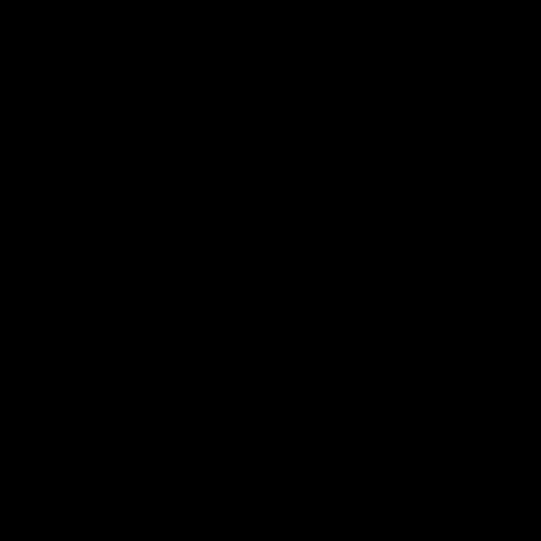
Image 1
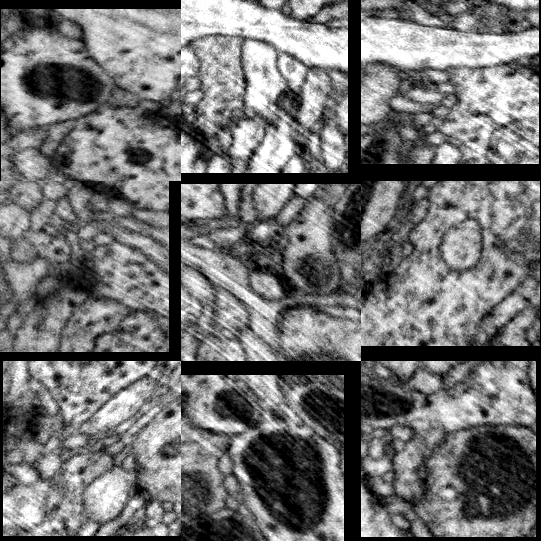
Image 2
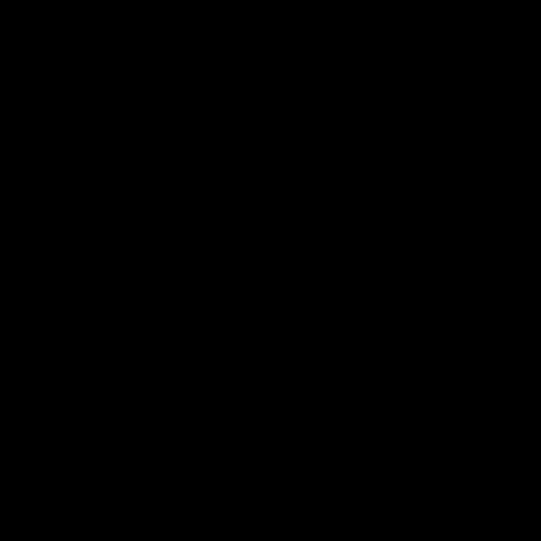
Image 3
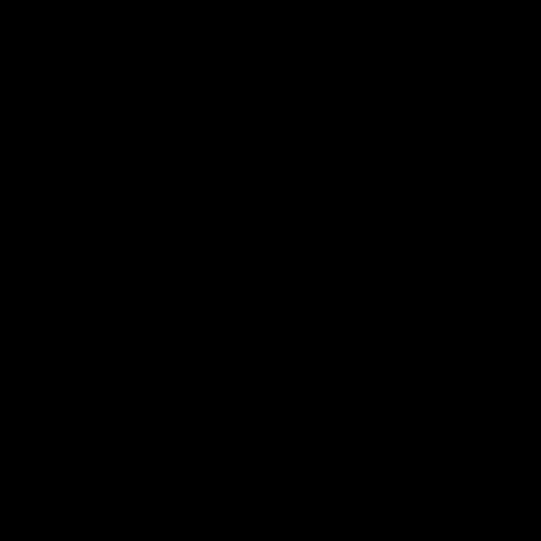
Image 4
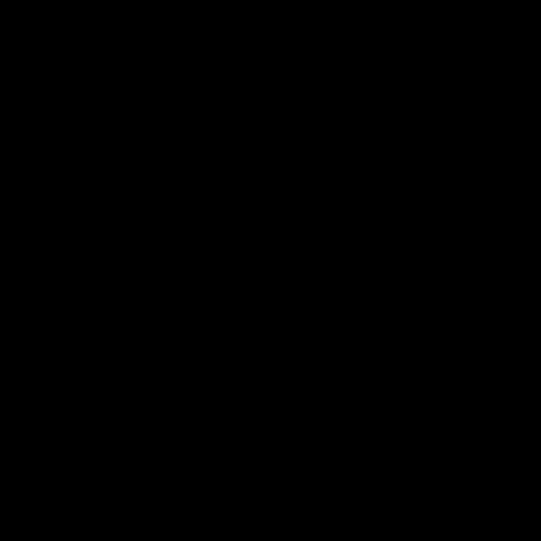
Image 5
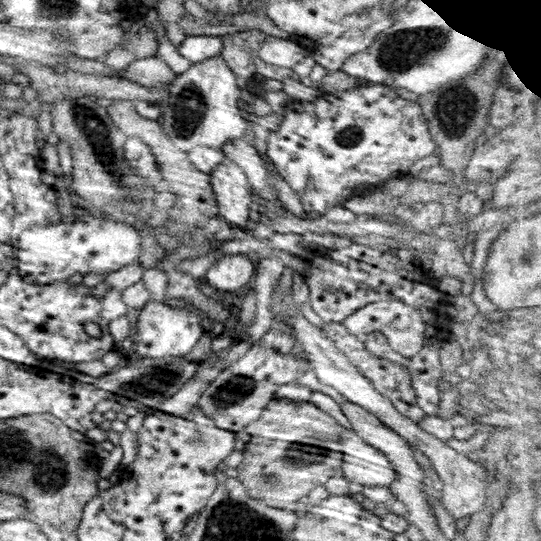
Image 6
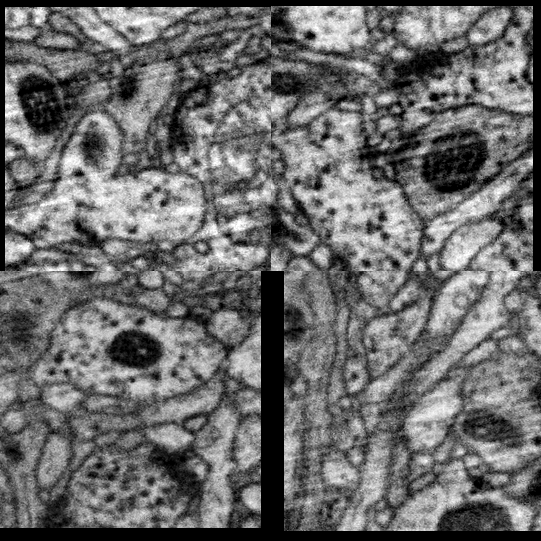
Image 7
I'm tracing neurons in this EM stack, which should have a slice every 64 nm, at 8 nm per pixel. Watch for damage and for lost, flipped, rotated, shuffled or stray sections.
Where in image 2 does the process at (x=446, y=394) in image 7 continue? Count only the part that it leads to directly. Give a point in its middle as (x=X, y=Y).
(x=106, y=497)

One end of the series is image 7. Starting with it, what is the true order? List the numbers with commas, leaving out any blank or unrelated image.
7, 6, 2

